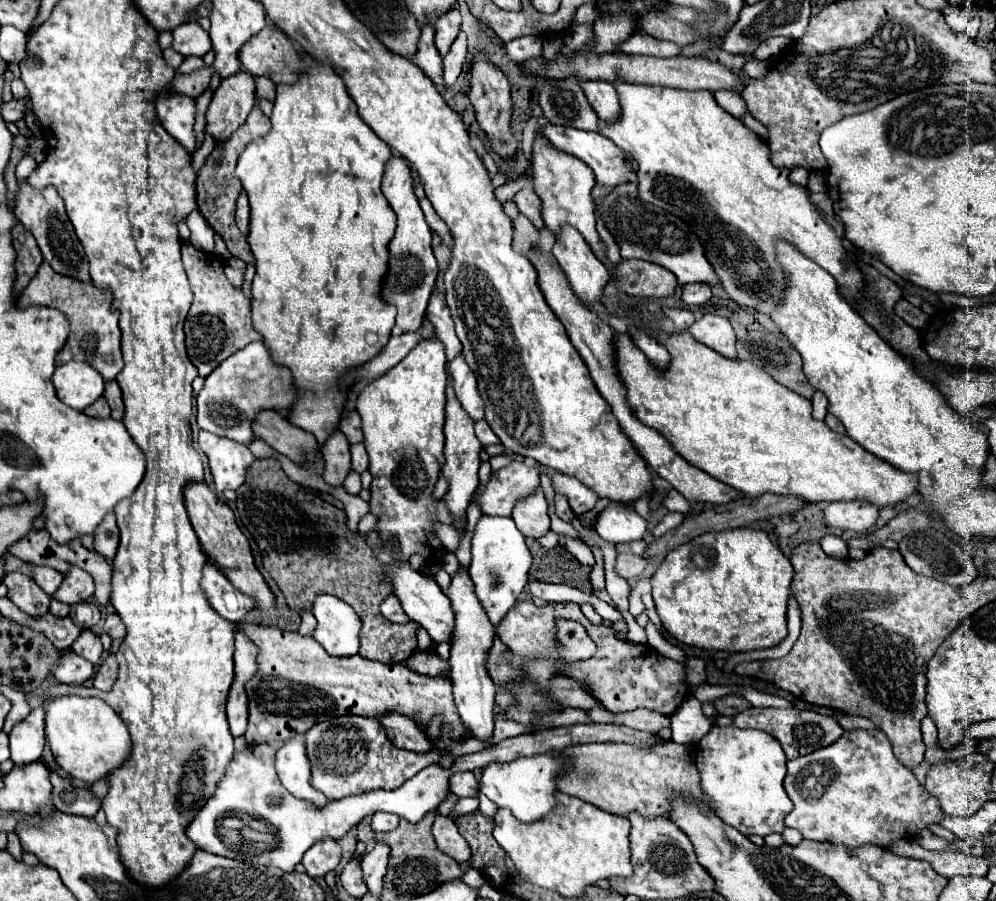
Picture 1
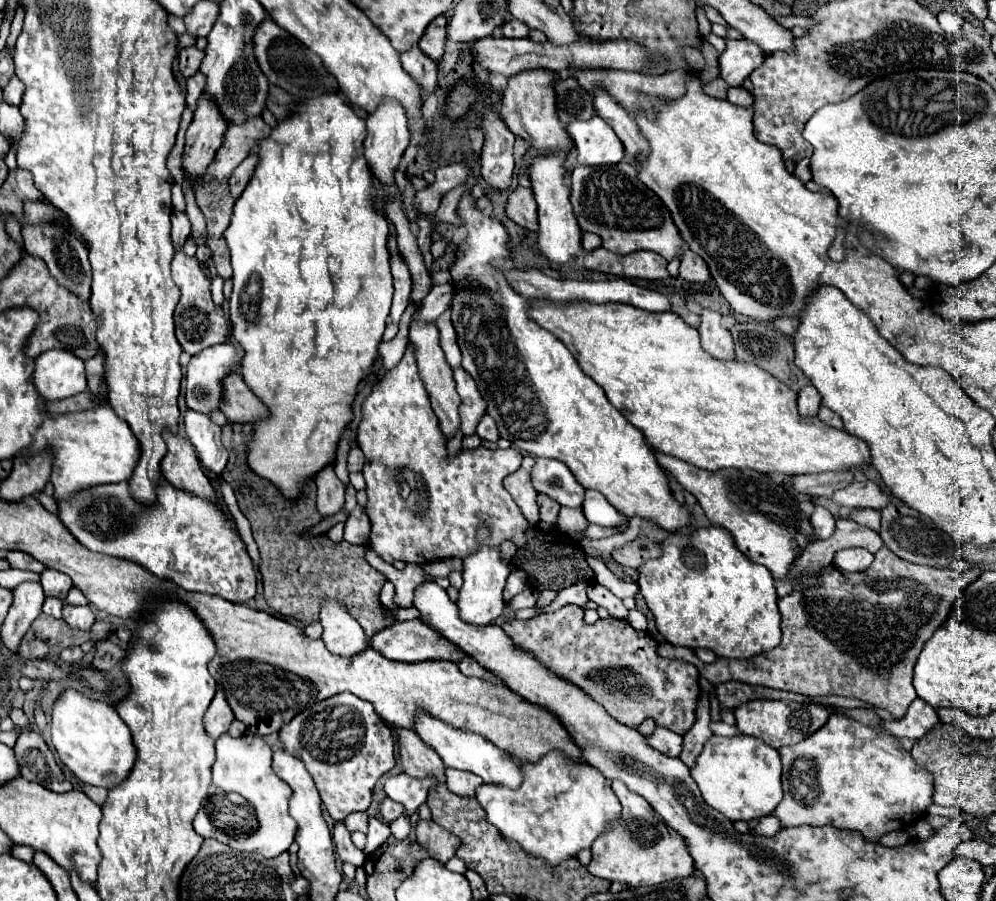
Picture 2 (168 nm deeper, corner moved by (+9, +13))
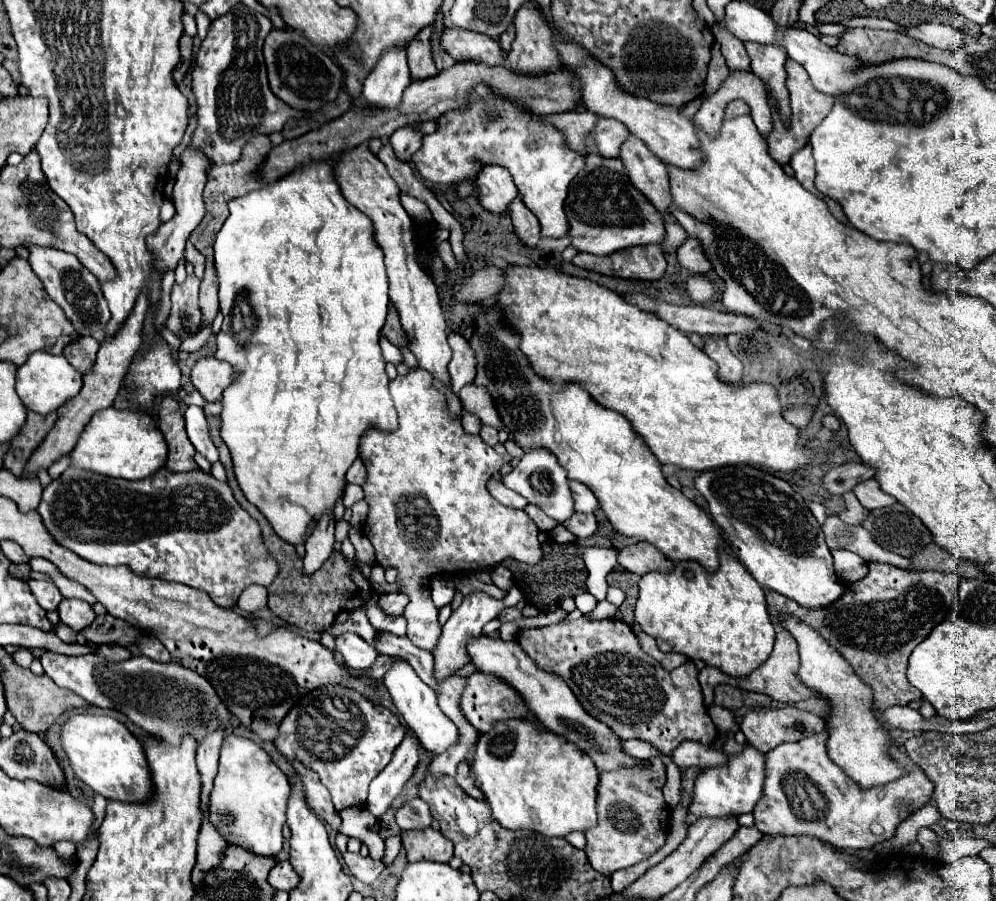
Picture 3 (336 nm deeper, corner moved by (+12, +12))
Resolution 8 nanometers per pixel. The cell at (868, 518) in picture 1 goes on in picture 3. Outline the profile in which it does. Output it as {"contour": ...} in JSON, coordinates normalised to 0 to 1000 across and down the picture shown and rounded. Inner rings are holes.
{"contour":[[[871,532],[871,534],[865,534],[861,536],[857,543],[857,549],[861,552],[861,556],[869,563],[869,565],[882,565],[882,563],[890,563],[890,560],[896,560],[900,558],[898,552],[894,552],[892,547],[884,545],[884,538],[880,532]]]}

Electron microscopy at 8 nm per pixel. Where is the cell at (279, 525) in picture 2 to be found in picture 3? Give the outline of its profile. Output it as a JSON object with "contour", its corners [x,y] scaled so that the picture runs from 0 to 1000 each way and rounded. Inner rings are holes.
{"contour":[[[217,445],[217,447],[207,447],[205,452],[205,458],[207,458],[207,465],[209,465],[209,472],[211,472],[211,483],[213,483],[213,489],[215,494],[219,496],[221,501],[221,514],[225,516],[227,521],[227,529],[229,529],[229,538],[233,541],[235,545],[235,554],[261,580],[261,587],[263,587],[263,596],[265,596],[265,607],[269,609],[269,614],[279,623],[279,638],[277,643],[269,649],[269,674],[273,676],[275,683],[279,683],[281,687],[285,687],[289,694],[297,696],[297,698],[305,698],[305,700],[327,700],[333,696],[335,691],[335,685],[341,680],[341,678],[355,678],[355,676],[361,676],[369,669],[369,665],[373,663],[376,654],[373,654],[373,647],[369,645],[369,640],[361,634],[359,627],[351,625],[343,612],[335,612],[331,616],[331,620],[313,638],[305,638],[305,632],[303,632],[303,620],[299,618],[297,609],[293,603],[287,603],[283,596],[279,596],[273,587],[273,583],[269,580],[269,576],[263,572],[263,567],[259,567],[259,563],[255,563],[247,552],[245,547],[241,545],[237,532],[235,532],[235,525],[233,525],[233,509],[231,509],[231,501],[227,496],[227,492],[223,489],[221,485],[221,456],[223,456],[223,447]]]}

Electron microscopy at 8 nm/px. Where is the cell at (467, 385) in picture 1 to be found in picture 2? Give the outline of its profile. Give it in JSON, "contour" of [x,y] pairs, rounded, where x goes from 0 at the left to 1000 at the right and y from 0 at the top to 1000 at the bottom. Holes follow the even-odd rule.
{"contour":[[[457,408],[457,424],[459,424],[459,435],[463,440],[463,451],[461,451],[461,462],[463,462],[463,477],[465,482],[475,482],[481,466],[487,459],[487,444],[483,435],[477,428],[477,422],[465,411]]]}

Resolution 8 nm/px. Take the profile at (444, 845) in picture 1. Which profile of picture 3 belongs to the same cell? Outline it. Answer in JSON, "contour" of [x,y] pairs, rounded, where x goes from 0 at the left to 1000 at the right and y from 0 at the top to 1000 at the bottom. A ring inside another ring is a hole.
{"contour":[[[438,920],[404,922],[404,936],[410,945],[410,956],[442,956],[454,953],[454,936]]]}

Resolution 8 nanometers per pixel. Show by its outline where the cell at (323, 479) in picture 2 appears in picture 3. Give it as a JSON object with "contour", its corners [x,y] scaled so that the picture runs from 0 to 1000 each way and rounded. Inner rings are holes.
{"contour":[[[335,569],[323,572],[317,580],[313,594],[307,598],[307,616],[305,616],[305,636],[315,636],[323,629],[323,625],[331,618],[335,605]]]}

